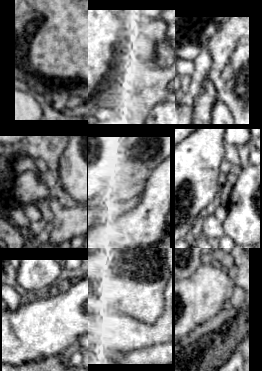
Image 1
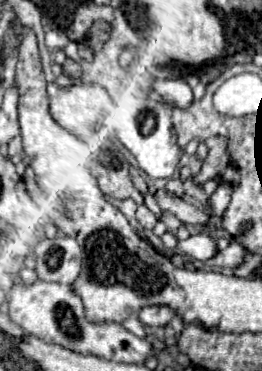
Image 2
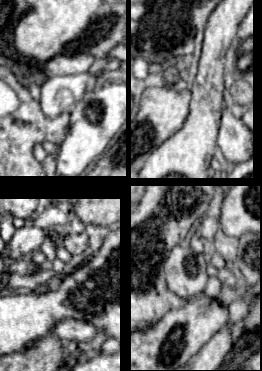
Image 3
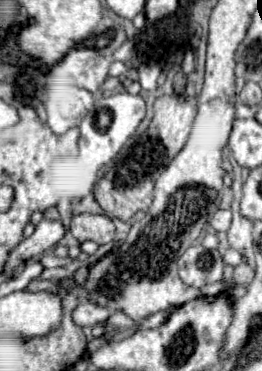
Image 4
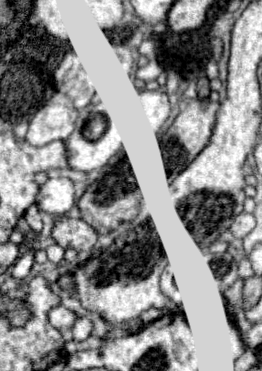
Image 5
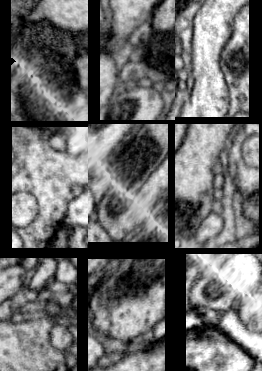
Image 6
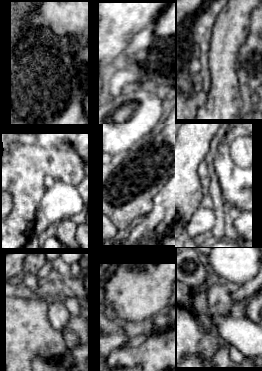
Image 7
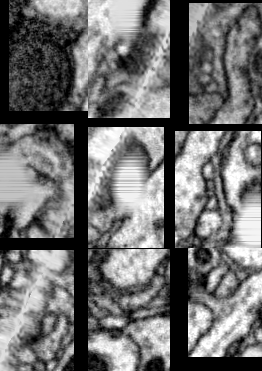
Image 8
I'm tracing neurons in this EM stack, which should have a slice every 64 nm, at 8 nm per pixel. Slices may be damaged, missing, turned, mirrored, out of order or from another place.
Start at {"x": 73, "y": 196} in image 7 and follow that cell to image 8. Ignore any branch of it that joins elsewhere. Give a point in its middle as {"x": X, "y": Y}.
{"x": 25, "y": 208}

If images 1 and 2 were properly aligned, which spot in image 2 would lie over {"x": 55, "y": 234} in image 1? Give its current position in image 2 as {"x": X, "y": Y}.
{"x": 183, "y": 207}

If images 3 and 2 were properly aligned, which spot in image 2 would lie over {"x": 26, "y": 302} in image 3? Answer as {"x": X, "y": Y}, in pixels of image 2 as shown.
{"x": 207, "y": 280}

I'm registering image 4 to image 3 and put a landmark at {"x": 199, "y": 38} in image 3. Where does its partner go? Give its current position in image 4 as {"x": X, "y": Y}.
{"x": 205, "y": 40}

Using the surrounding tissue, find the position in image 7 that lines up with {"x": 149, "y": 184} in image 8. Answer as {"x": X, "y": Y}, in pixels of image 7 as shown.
{"x": 174, "y": 185}

